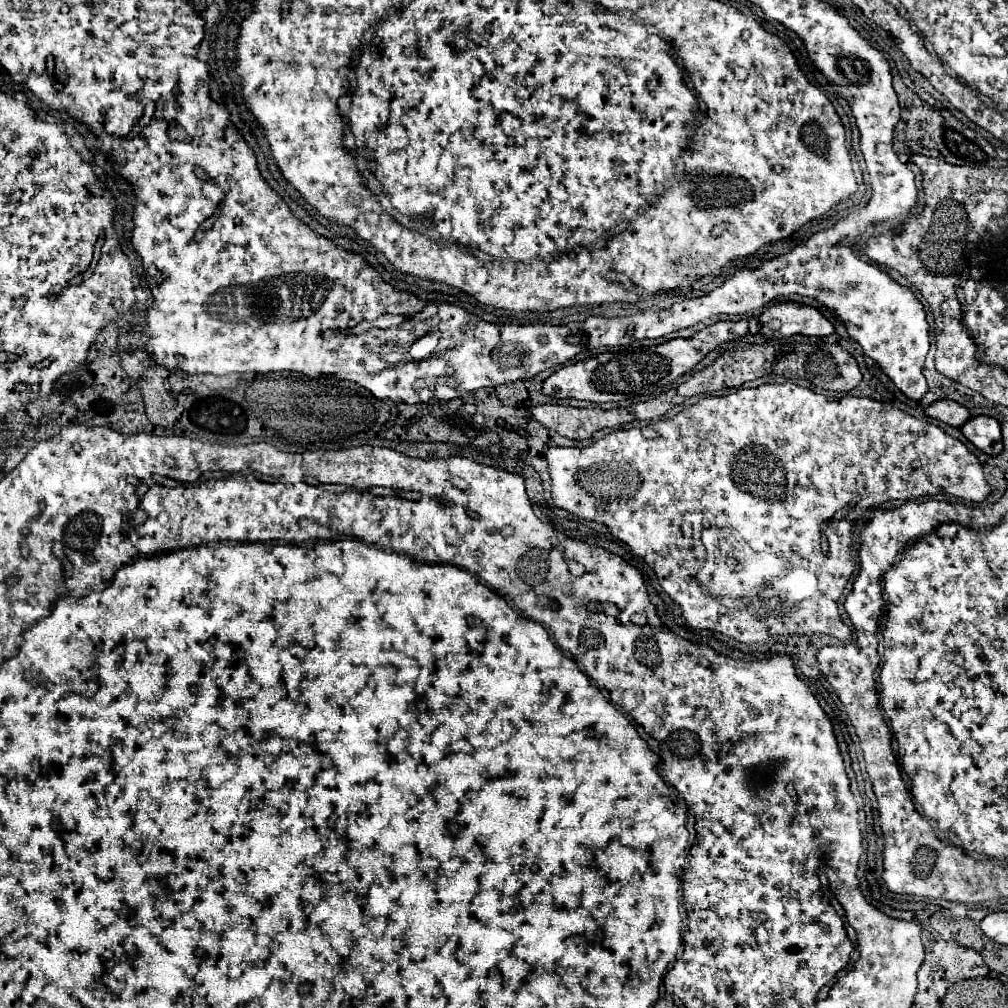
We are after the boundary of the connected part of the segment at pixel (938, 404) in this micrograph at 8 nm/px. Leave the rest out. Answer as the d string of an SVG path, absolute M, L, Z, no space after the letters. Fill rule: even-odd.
M935 401L925 409L925 415L951 427L961 427L969 419L969 411L955 401Z

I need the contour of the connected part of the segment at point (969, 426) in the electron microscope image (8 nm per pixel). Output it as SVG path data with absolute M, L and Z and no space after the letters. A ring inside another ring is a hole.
M971 417L963 427L963 435L983 453L987 455L999 455L1003 451L1001 441L1001 429L997 419L993 417Z

